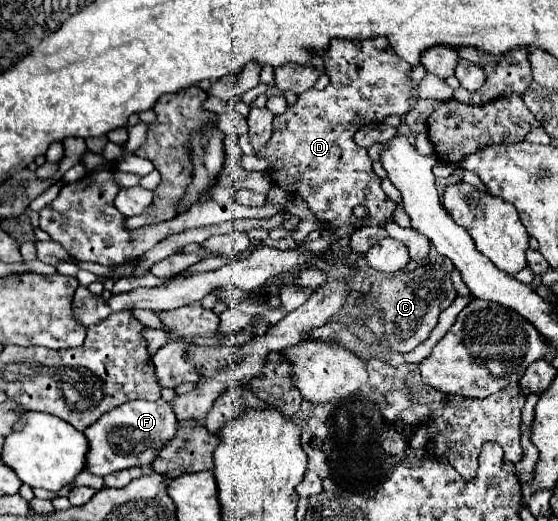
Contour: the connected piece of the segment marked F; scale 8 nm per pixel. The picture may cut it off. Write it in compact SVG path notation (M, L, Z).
M161 398L155 402L133 400L103 414L83 434L89 438L91 446L87 454L87 470L99 476L107 476L133 466L141 466L145 470L151 468L153 458L157 458L157 450L161 450L169 438L175 438L177 420L173 406Z

